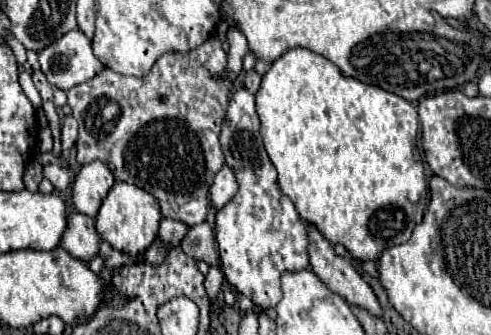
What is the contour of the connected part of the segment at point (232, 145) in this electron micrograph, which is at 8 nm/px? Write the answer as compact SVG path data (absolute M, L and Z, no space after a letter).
M238 87L230 97L226 117L222 123L222 131L220 131L222 153L226 157L226 165L236 175L238 193L234 195L230 203L226 203L216 213L214 237L218 243L218 253L220 253L220 261L224 267L224 275L230 281L230 285L236 287L240 293L244 293L246 297L250 297L256 305L270 309L270 307L276 307L276 303L282 299L280 275L284 271L300 271L308 267L308 229L304 221L300 219L300 215L296 215L296 207L290 201L284 203L284 193L280 191L278 181L276 181L276 169L266 155L258 129L260 129L260 119L256 115L254 95L248 89Z

